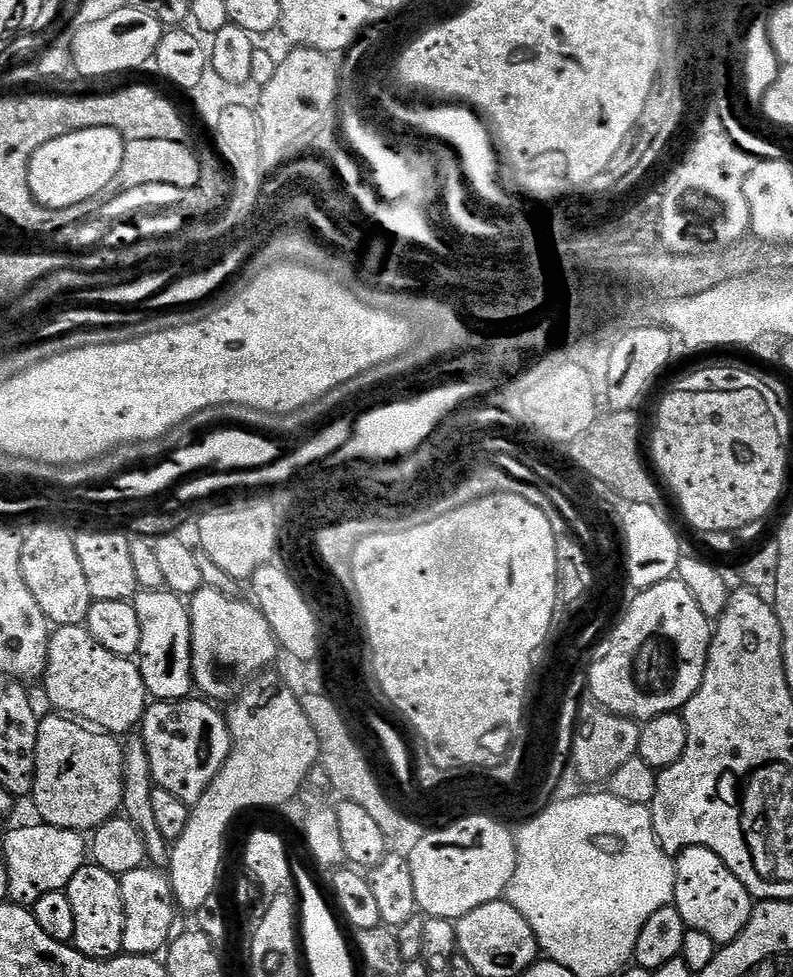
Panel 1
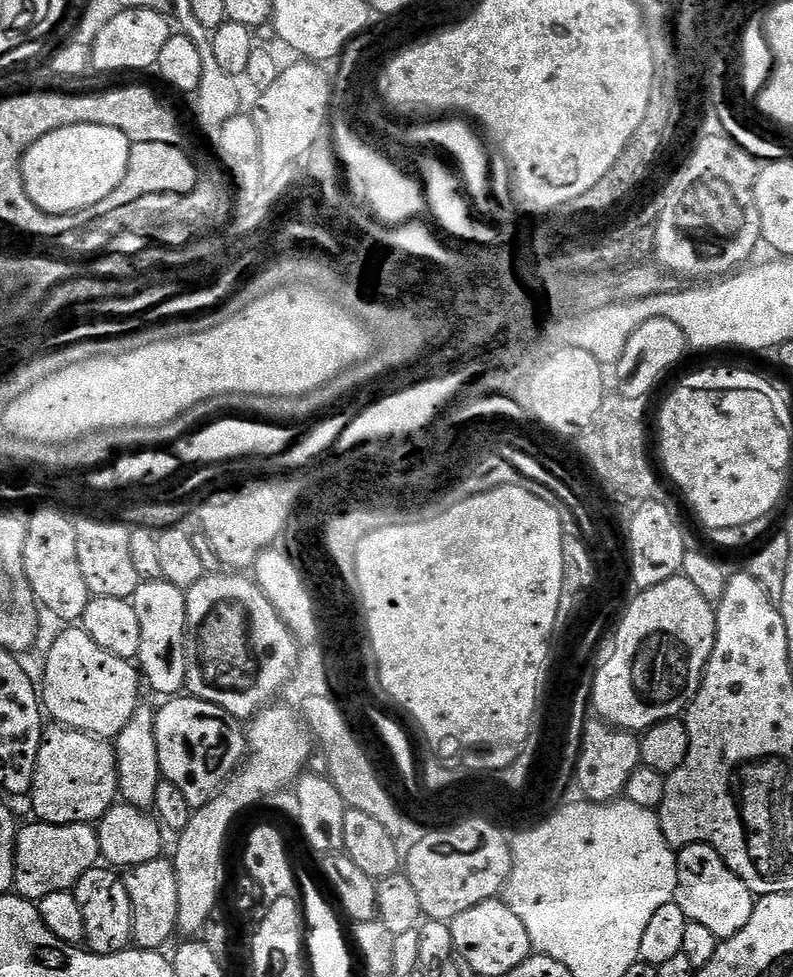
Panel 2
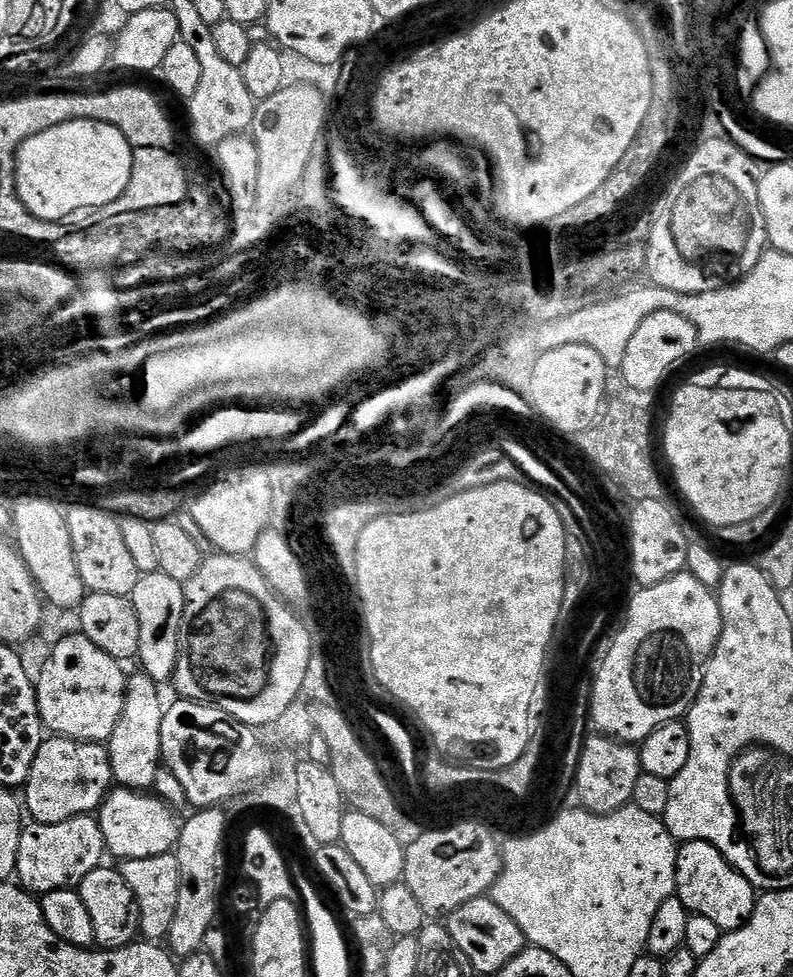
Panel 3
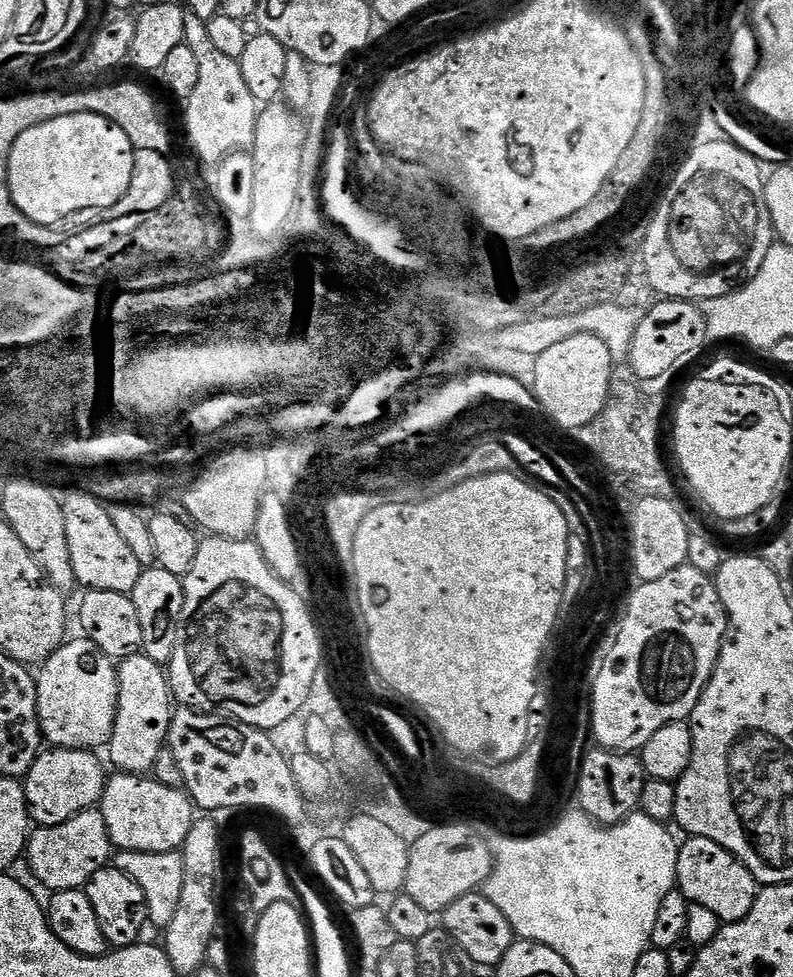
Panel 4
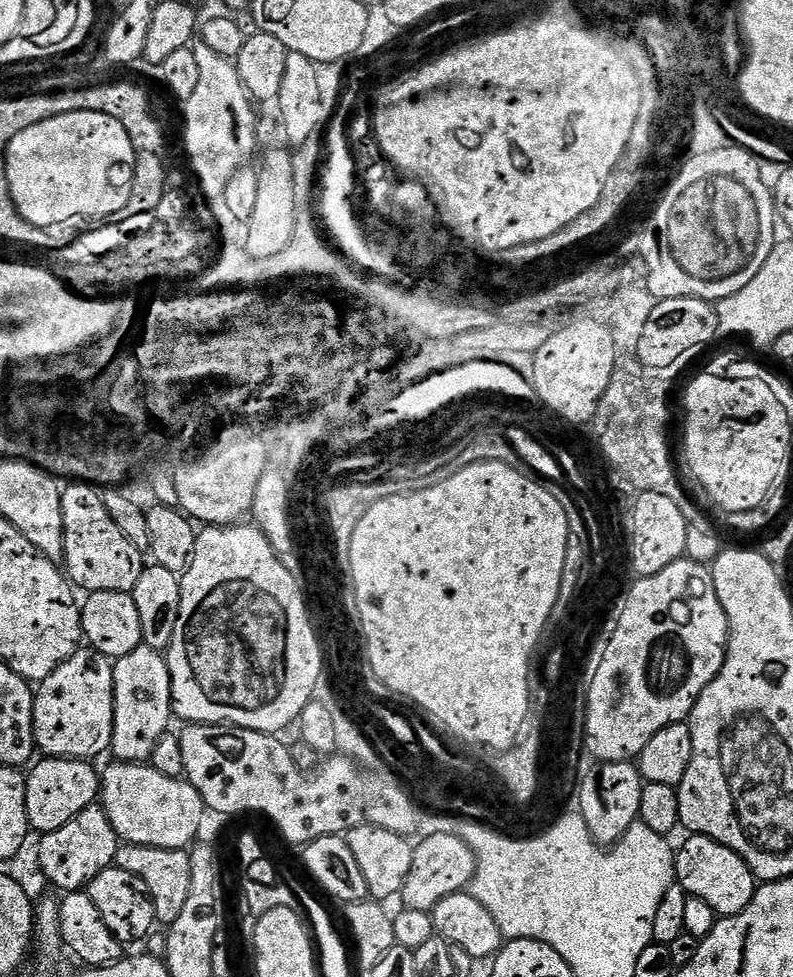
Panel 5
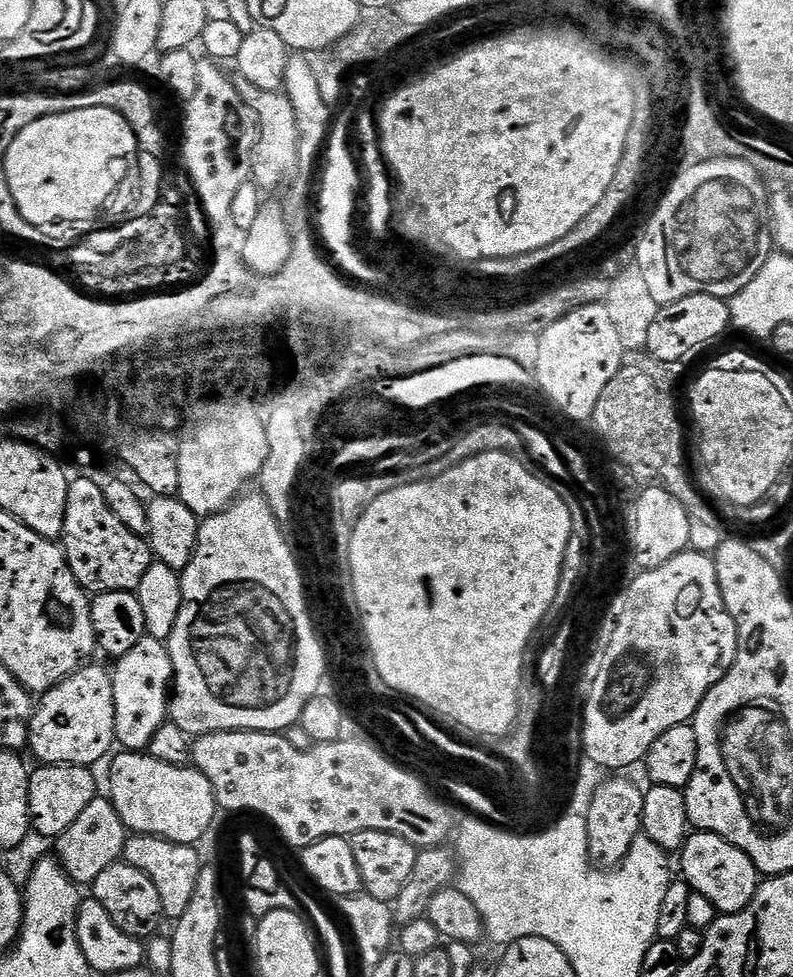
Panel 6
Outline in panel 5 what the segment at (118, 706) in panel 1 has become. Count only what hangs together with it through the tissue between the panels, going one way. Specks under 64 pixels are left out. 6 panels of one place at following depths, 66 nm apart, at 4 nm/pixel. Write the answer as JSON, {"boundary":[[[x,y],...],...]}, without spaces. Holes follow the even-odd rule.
{"boundary":[[[81,646],[77,648],[74,655],[66,658],[58,666],[58,670],[54,670],[54,674],[50,674],[45,680],[39,681],[38,687],[35,689],[34,695],[34,738],[36,739],[37,749],[45,757],[59,758],[61,760],[87,760],[95,761],[95,756],[100,756],[103,752],[107,753],[112,747],[112,735],[114,734],[114,664],[107,656],[103,656],[100,652],[95,652],[92,648]]]}

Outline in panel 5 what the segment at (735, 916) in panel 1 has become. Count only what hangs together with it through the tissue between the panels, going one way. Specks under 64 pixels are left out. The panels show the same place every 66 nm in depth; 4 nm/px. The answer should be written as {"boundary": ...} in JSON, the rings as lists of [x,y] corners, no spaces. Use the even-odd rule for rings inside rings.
{"boundary":[[[695,834],[687,838],[689,840],[676,852],[675,883],[689,896],[702,898],[702,902],[710,905],[710,910],[714,910],[717,917],[737,916],[739,912],[746,910],[758,887],[750,866],[746,866],[746,862],[737,852],[710,838]]]}

